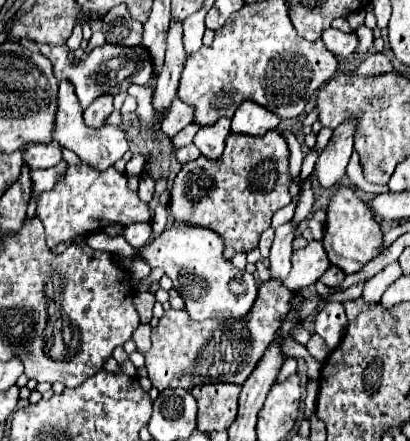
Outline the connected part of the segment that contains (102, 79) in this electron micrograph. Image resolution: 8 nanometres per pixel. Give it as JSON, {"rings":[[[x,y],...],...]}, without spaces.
{"rings":[[[38,44],[40,52],[50,58],[50,62],[54,64],[54,74],[58,76],[58,80],[64,80],[68,78],[74,88],[76,88],[76,96],[78,96],[78,102],[82,104],[82,108],[86,108],[96,96],[102,96],[102,94],[118,94],[122,90],[128,90],[128,86],[132,84],[148,84],[154,76],[154,62],[152,62],[152,56],[146,48],[140,46],[116,46],[116,44],[104,44],[96,50],[92,50],[87,58],[78,64],[78,66],[72,66],[68,64],[68,58],[66,58],[66,46],[50,46],[50,44]]]}

